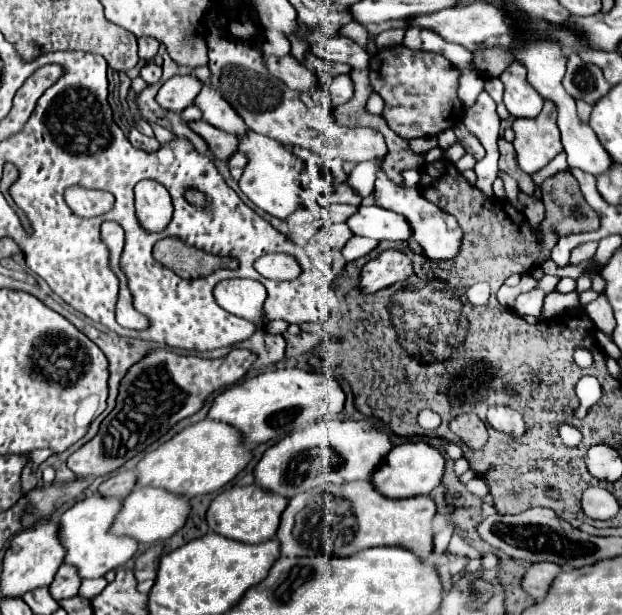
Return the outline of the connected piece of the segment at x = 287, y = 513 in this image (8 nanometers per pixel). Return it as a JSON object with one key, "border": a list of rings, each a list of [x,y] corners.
{"border":[[[370,479],[344,485],[326,483],[288,501],[276,537],[282,543],[282,555],[286,557],[348,557],[378,545],[404,545],[420,559],[430,559],[434,547],[434,515],[436,503],[430,495],[388,499],[376,491]]]}

